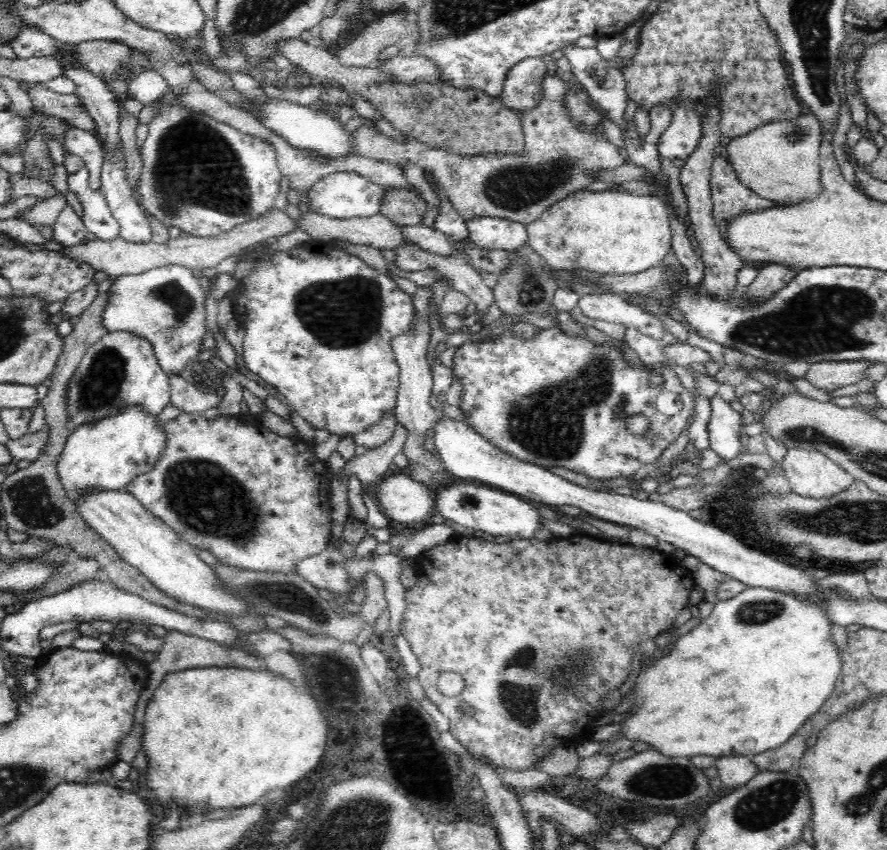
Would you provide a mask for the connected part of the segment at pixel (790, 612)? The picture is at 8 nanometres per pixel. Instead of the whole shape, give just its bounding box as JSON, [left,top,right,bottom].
[618,587,842,758]

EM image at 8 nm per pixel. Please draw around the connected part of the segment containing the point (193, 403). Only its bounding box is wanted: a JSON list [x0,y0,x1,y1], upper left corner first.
[170,375,222,414]

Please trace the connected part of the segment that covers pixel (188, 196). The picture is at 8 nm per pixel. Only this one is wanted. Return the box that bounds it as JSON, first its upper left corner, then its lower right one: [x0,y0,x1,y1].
[137,104,283,237]

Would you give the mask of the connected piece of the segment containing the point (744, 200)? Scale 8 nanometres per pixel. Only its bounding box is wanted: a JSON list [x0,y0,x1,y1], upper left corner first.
[710,155,782,246]

